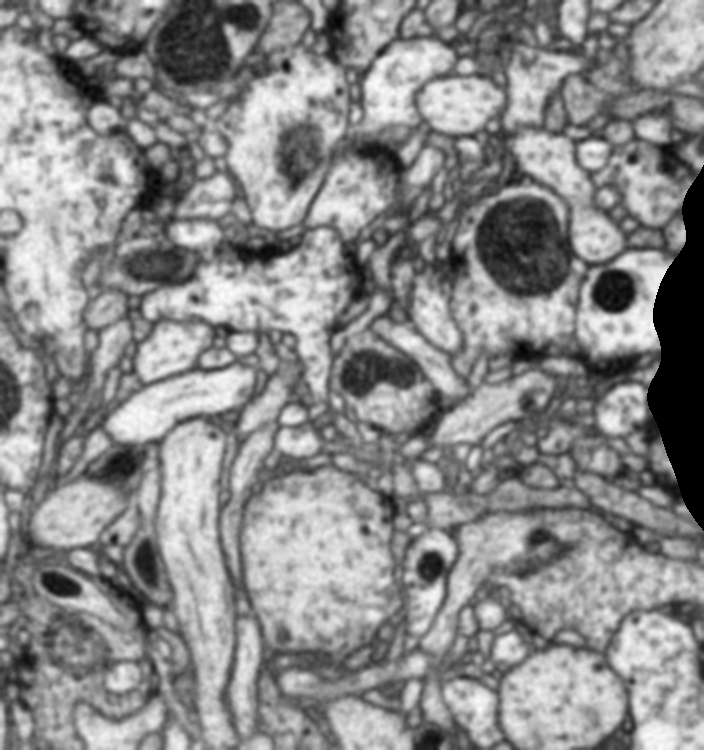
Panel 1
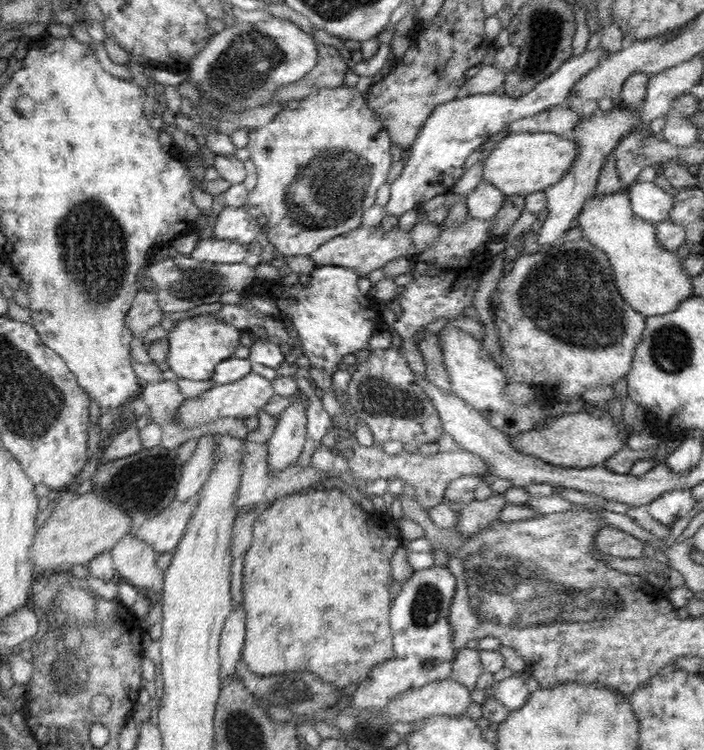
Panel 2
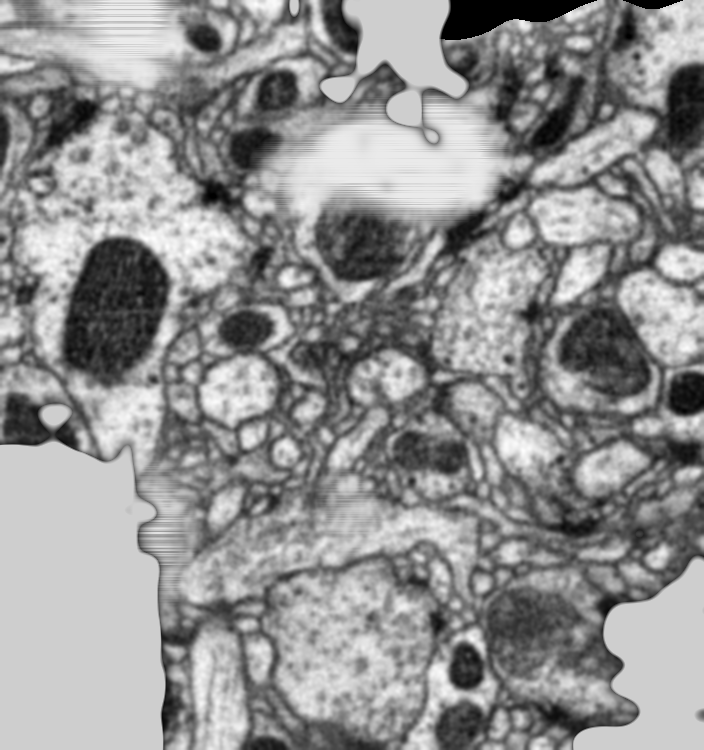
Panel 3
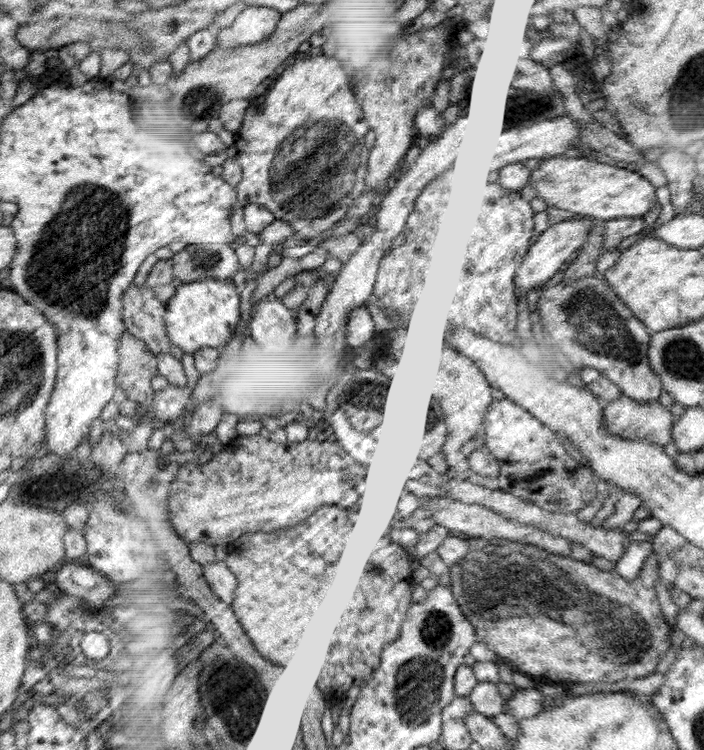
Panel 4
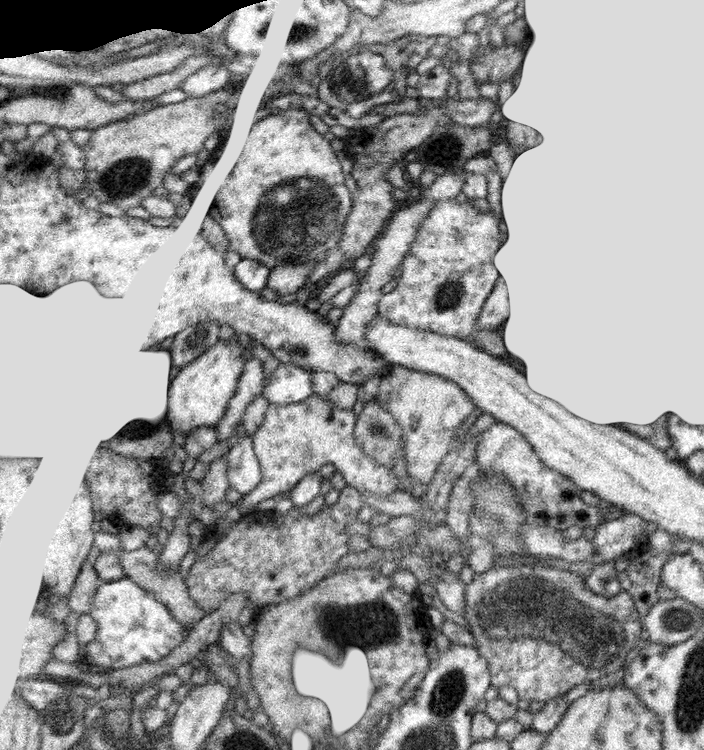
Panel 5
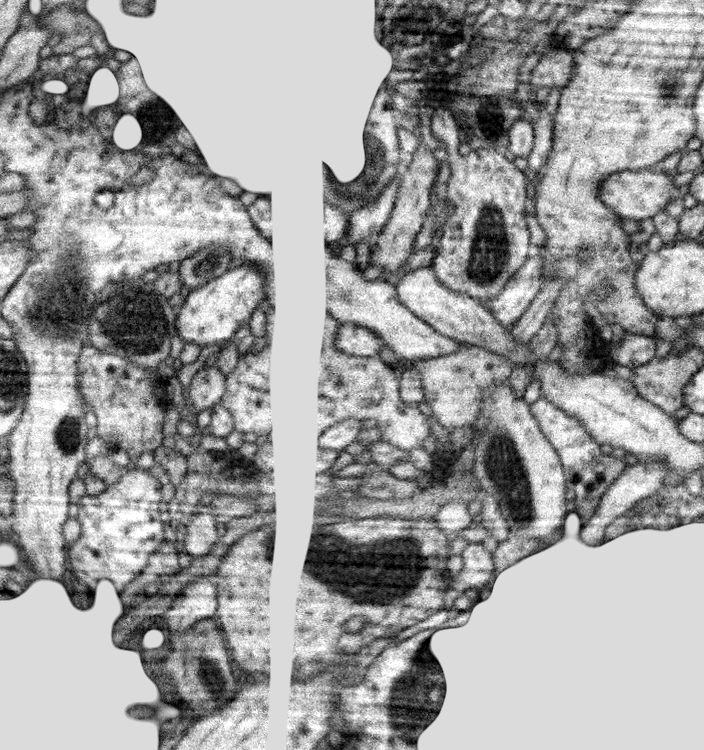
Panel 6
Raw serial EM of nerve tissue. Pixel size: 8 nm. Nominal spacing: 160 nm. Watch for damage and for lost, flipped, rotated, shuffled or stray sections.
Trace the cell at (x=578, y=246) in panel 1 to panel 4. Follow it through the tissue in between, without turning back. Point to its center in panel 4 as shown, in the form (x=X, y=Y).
(x=667, y=287)

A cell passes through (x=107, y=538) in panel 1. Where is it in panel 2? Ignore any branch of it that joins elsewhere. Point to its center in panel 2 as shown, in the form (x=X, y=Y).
(x=167, y=530)

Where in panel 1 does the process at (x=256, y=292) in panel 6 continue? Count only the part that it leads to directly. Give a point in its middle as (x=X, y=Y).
(x=173, y=350)

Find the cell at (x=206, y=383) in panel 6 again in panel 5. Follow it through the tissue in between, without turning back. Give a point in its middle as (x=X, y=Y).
(x=217, y=483)

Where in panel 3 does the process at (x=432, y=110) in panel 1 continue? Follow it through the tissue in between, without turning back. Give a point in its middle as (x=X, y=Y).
(x=582, y=216)

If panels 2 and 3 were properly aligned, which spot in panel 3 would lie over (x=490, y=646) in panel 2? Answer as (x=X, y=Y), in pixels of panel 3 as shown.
(x=516, y=703)

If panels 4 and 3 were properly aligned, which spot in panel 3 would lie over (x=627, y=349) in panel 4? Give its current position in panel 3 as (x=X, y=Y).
(x=647, y=384)

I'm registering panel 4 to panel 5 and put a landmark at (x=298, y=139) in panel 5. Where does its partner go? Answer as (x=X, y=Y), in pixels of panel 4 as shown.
(x=325, y=77)

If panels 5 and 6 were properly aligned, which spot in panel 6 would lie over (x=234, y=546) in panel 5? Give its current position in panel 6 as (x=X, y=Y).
(x=204, y=472)

